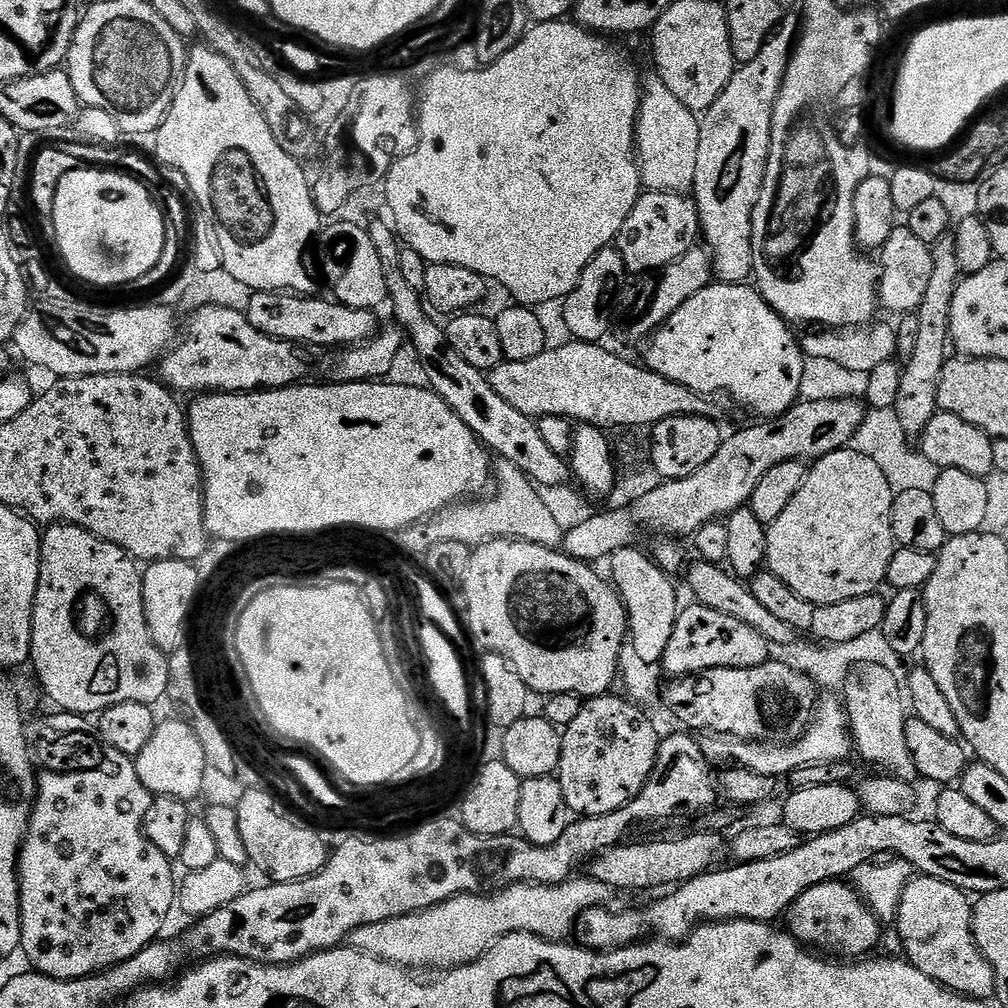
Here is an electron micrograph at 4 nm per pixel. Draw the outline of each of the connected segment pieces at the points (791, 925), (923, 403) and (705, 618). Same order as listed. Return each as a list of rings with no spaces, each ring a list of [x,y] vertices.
[[[844,882],[819,884],[806,890],[788,909],[787,920],[788,935],[793,936],[801,946],[815,950],[828,958],[839,958],[844,962],[867,957],[871,953],[868,951],[879,945],[882,935],[881,921],[868,910],[855,888]]]
[[[949,234],[932,248],[934,270],[930,274],[926,294],[922,294],[922,302],[914,313],[918,318],[918,339],[914,341],[914,354],[903,361],[902,386],[898,389],[898,402],[895,406],[898,420],[902,422],[908,438],[919,437],[930,418],[934,418],[938,411],[938,382],[942,378],[944,363],[950,359],[950,306],[954,302],[954,290],[958,290],[962,279],[958,258],[954,254],[955,241],[955,235]]]
[[[696,602],[693,605],[681,611],[674,634],[670,634],[670,642],[666,645],[662,668],[669,672],[669,677],[699,674],[711,668],[753,668],[770,658],[768,640],[758,634],[754,626],[746,626],[746,622],[738,622],[738,618],[730,618],[730,614],[707,608],[705,604]]]

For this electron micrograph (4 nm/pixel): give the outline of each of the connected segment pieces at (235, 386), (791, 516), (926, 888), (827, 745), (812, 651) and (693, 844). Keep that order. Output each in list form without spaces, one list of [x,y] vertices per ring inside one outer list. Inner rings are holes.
[[[206,305],[197,307],[192,314],[188,325],[185,328],[183,325],[178,343],[163,357],[159,365],[163,383],[177,393],[258,392],[269,388],[289,388],[291,384],[311,377],[308,375],[312,372],[312,356],[305,345],[296,344],[292,340],[279,340],[262,334],[262,330],[254,330],[245,313],[230,310],[228,306]]]
[[[852,446],[840,448],[836,452],[826,454],[821,460],[815,461],[805,471],[802,486],[798,486],[798,494],[794,494],[794,498],[790,498],[790,506],[786,506],[786,510],[782,510],[782,514],[778,514],[778,518],[774,518],[774,522],[767,525],[768,529],[768,558],[767,567],[778,578],[782,578],[782,582],[786,586],[790,586],[790,590],[794,590],[794,594],[798,594],[802,598],[806,598],[806,602],[814,602],[815,604],[833,604],[834,602],[846,602],[846,598],[862,598],[863,596],[871,596],[877,591],[879,584],[883,585],[888,578],[890,570],[890,558],[894,558],[896,553],[896,539],[892,533],[890,526],[890,510],[892,509],[893,493],[890,483],[886,482],[886,477],[882,474],[881,467],[868,458],[866,454],[860,454],[855,451]]]
[[[916,874],[902,894],[894,928],[900,933],[908,963],[922,970],[926,978],[938,982],[945,990],[988,1002],[996,995],[996,972],[976,944],[972,933],[973,911],[969,893],[950,886],[950,882]]]
[[[821,699],[816,706],[816,714],[804,735],[798,740],[777,746],[767,742],[740,742],[735,745],[737,765],[753,768],[758,774],[784,778],[789,772],[811,764],[834,763],[847,761],[848,755],[854,752],[853,734],[850,731],[848,715],[845,706],[839,699]]]
[[[882,630],[870,631],[862,634],[861,637],[854,638],[853,641],[840,644],[823,645],[819,642],[809,642],[804,638],[797,639],[797,641],[797,644],[789,642],[775,645],[772,650],[772,658],[782,662],[783,665],[790,667],[792,670],[806,673],[821,689],[841,689],[850,669],[858,663],[884,666],[898,677],[901,677],[904,672],[904,670],[901,670],[902,664],[904,664],[903,657],[900,657],[897,651],[890,646],[890,642],[887,642]]]
[[[697,831],[690,833],[689,836],[680,836],[677,840],[652,840],[649,844],[621,842],[616,847],[600,853],[591,861],[590,875],[593,880],[606,882],[606,886],[615,888],[621,893],[679,886],[713,867],[712,859],[716,856],[717,833]]]

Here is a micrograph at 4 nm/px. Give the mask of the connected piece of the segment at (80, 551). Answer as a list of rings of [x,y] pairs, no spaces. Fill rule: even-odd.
[[[50,524],[43,529],[40,538],[40,577],[36,601],[32,611],[32,659],[30,668],[36,671],[44,692],[57,705],[59,711],[69,714],[91,717],[93,714],[105,712],[110,706],[118,706],[122,702],[138,702],[155,705],[155,700],[164,700],[168,695],[168,661],[169,657],[150,638],[150,626],[146,626],[146,610],[144,609],[144,577],[141,565],[136,557],[131,556],[122,546],[114,542],[106,542],[86,530],[73,524]]]

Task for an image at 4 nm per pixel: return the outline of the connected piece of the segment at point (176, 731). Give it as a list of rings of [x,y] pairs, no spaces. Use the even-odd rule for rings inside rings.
[[[175,719],[168,720],[165,724],[157,723],[153,727],[152,737],[134,758],[136,773],[153,797],[169,796],[192,802],[203,790],[204,775],[209,775],[210,769],[206,762],[206,754],[202,754],[202,742],[198,742],[196,731],[187,720]]]

